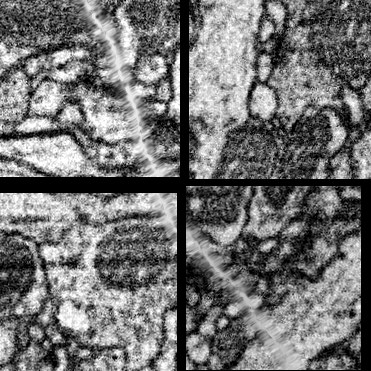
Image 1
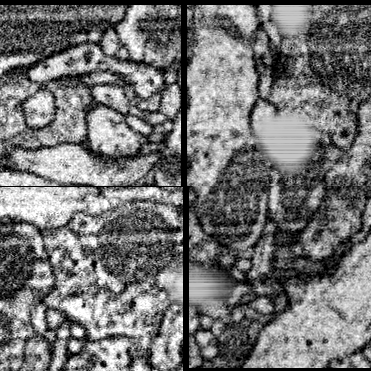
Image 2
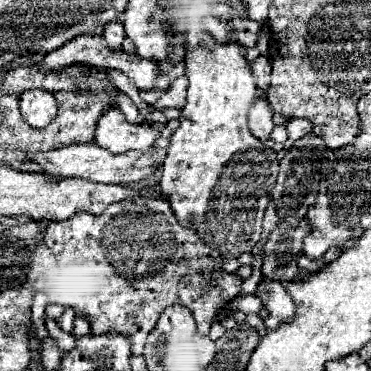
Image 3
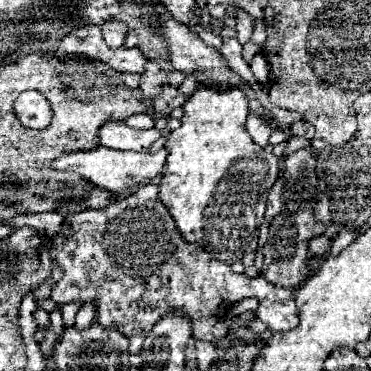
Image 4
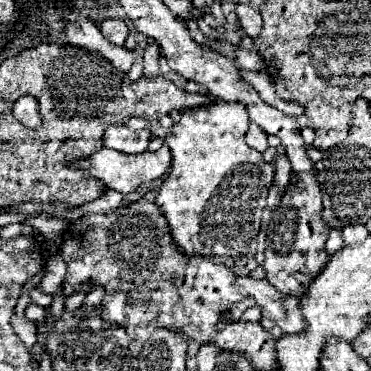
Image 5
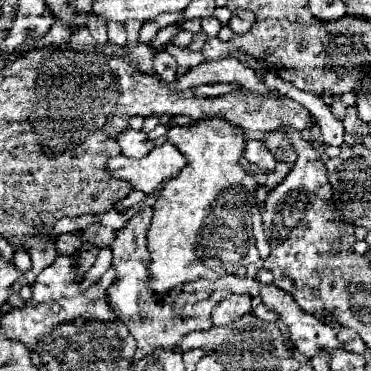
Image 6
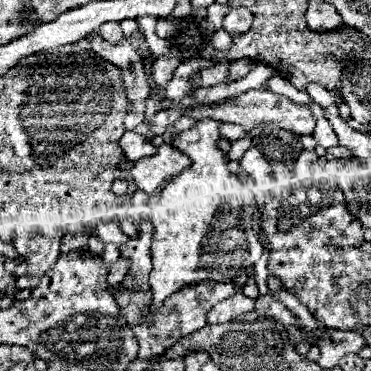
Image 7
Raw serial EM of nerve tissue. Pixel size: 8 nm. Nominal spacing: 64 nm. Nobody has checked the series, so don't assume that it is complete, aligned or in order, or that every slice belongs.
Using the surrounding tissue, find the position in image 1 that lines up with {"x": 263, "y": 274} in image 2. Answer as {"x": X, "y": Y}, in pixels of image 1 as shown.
{"x": 246, "y": 271}

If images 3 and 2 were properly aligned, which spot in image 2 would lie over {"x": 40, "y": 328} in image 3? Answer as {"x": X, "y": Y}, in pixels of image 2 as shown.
{"x": 37, "y": 329}

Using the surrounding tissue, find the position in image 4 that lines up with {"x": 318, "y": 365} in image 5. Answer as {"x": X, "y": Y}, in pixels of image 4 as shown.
{"x": 318, "y": 365}

